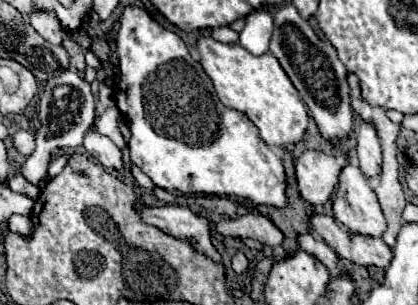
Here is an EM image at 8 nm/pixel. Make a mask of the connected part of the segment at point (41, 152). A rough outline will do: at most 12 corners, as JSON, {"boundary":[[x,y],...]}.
{"boundary":[[71,70],[39,98],[37,148],[21,168],[45,178],[51,152],[83,146],[95,120],[91,84]]}

